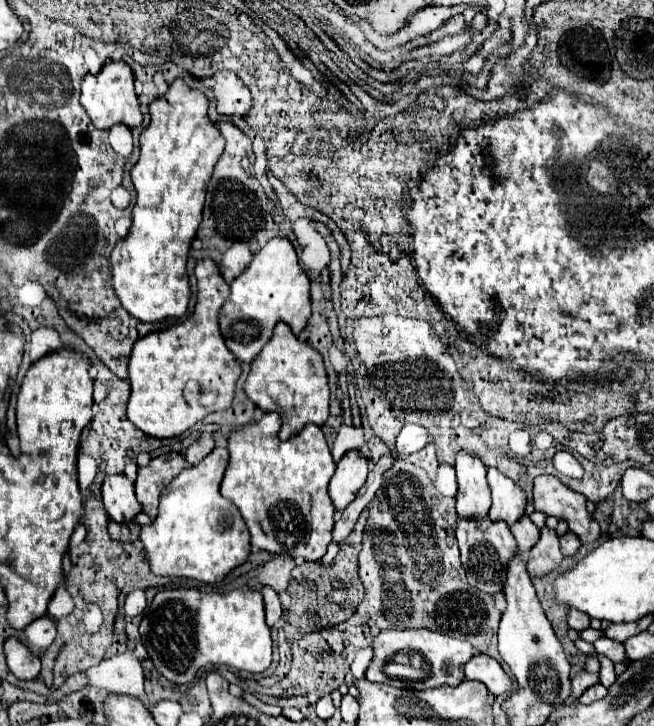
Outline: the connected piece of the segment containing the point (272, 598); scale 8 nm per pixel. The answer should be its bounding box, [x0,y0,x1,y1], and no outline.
[262,586,282,626]

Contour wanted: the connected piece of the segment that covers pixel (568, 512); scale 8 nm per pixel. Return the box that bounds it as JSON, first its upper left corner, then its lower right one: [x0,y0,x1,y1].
[532,476,600,542]

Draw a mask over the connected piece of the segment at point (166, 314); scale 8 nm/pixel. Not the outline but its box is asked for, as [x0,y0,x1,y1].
[110,80,224,322]

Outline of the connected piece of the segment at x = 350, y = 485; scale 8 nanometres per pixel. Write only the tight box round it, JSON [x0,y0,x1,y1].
[328,450,368,512]

